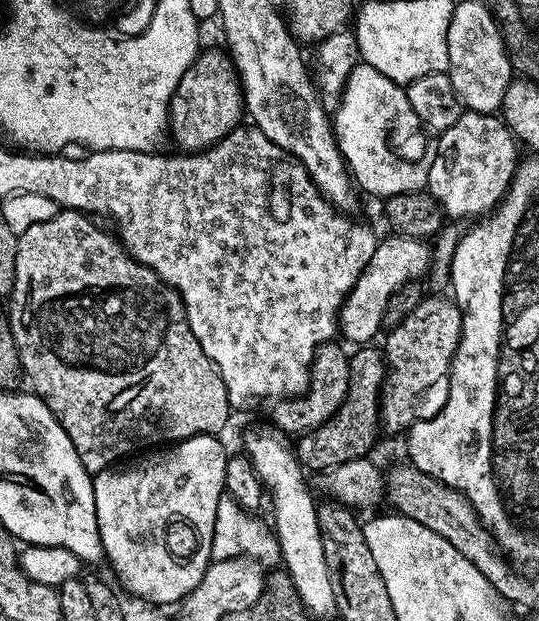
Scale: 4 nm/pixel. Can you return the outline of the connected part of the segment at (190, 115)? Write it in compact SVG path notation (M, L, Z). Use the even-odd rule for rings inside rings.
M203 48L193 63L180 75L170 100L168 137L179 145L183 154L197 153L224 139L244 121L242 87L237 69L225 48Z

